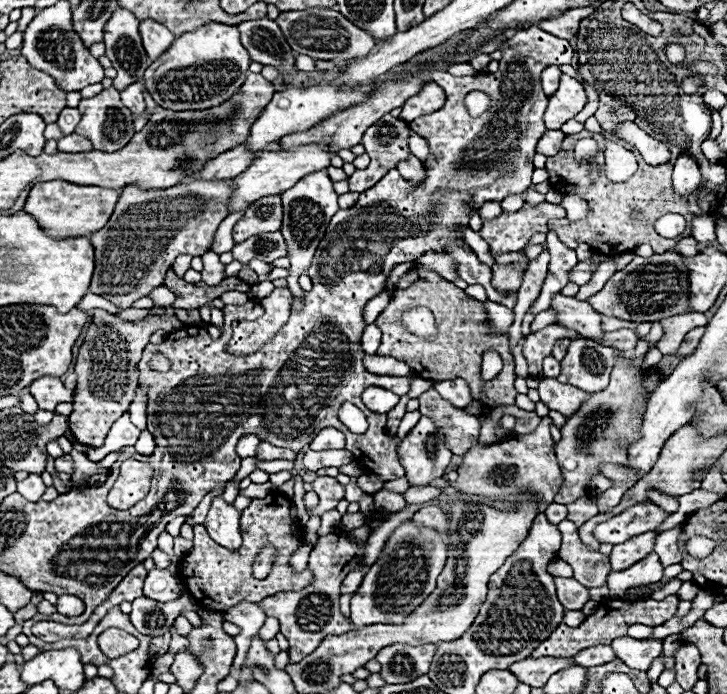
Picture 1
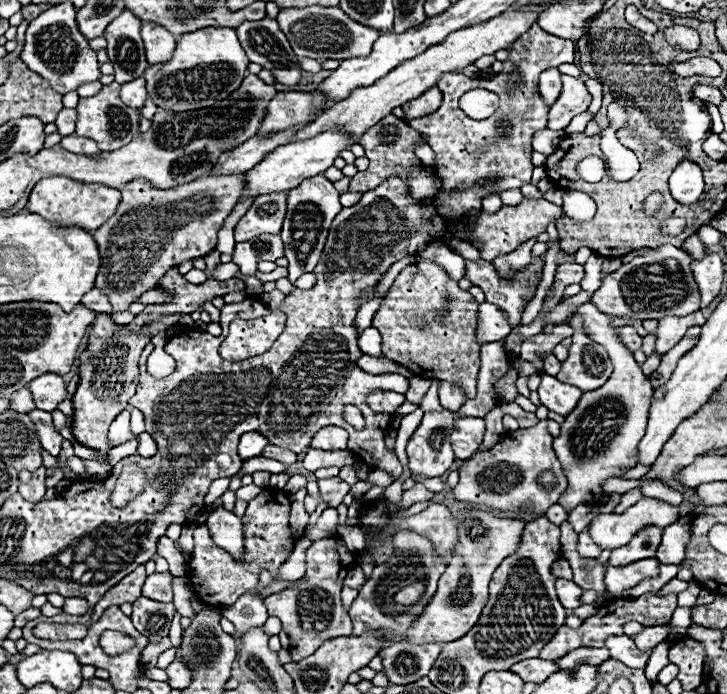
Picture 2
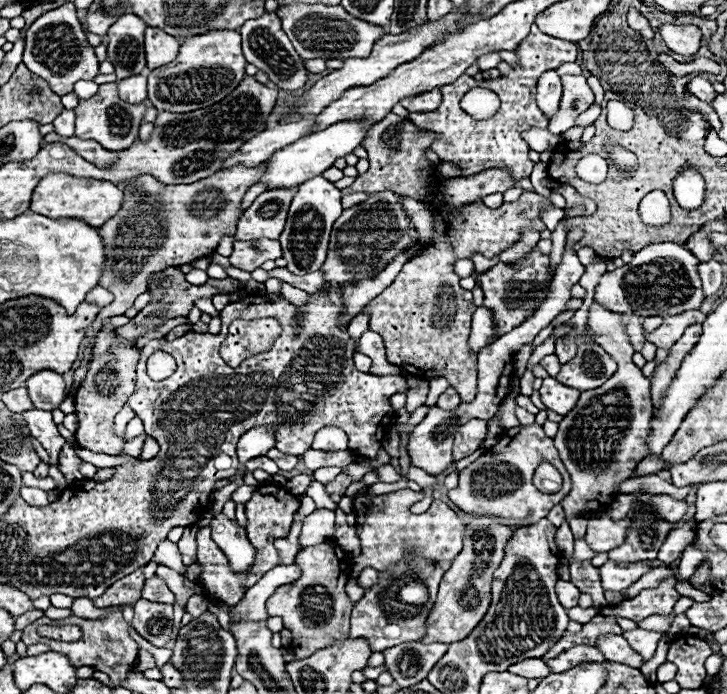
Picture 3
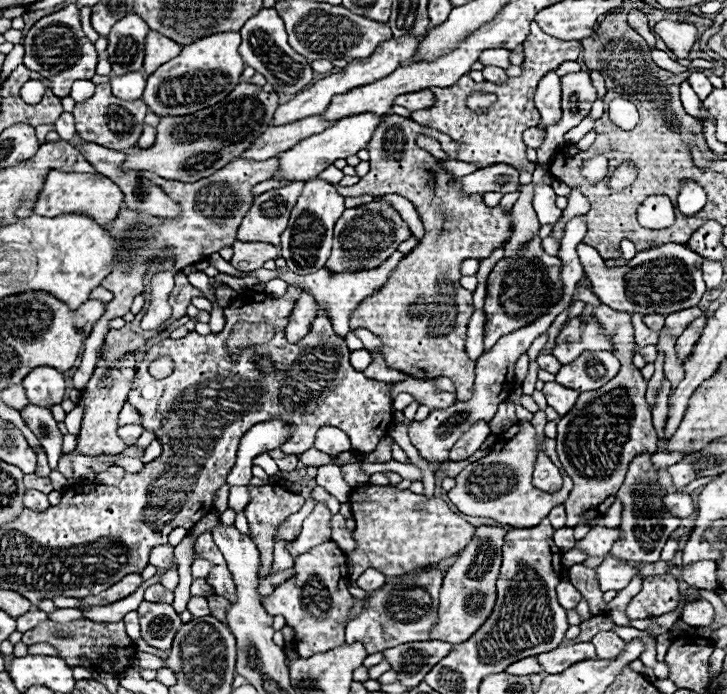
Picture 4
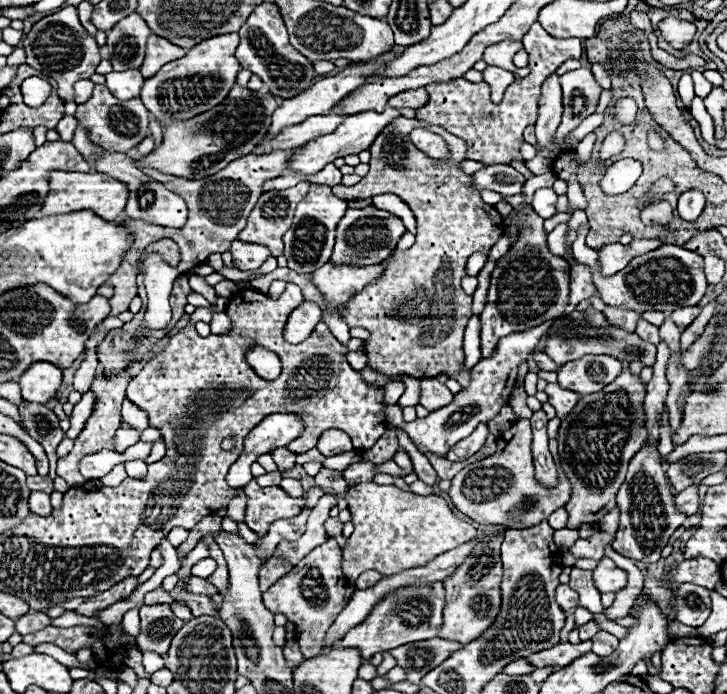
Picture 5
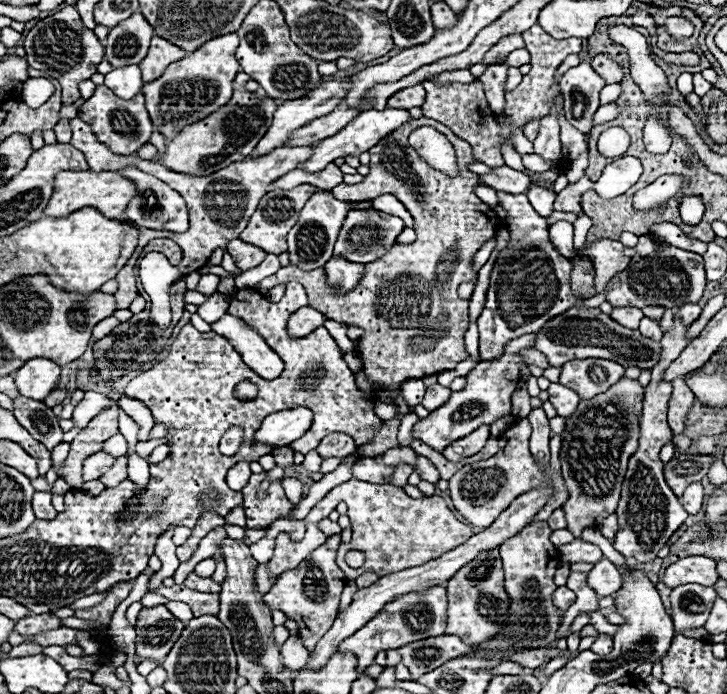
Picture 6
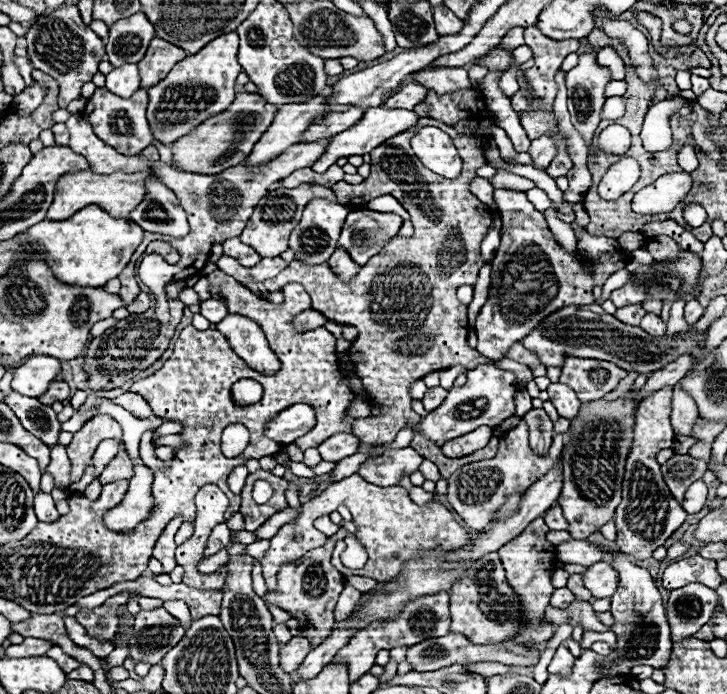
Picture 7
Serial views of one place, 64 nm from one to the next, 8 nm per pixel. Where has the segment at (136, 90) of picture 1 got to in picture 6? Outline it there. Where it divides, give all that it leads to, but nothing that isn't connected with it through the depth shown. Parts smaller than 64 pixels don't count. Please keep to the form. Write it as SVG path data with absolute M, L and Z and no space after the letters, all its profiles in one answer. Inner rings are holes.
M122 66L122 68L114 68L112 72L106 74L106 82L104 82L118 98L122 100L130 100L134 98L140 88L142 88L142 78L140 78L140 68L134 66Z

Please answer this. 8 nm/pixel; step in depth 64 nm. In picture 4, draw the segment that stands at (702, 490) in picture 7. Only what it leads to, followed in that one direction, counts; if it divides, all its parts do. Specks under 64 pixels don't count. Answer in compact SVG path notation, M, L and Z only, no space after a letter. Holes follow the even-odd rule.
M666 494L664 506L676 518L688 518L694 512L694 504L692 504L690 494Z

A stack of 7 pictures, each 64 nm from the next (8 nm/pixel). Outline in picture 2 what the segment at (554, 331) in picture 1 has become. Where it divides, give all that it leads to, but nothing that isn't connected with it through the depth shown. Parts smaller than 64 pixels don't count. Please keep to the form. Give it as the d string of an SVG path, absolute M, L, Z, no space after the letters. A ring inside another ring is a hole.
M556 324L550 334L540 332L540 334L536 334L536 336L526 338L526 342L522 342L522 350L520 350L518 356L520 356L520 360L528 360L528 362L532 362L538 370L542 370L542 360L546 358L546 354L550 354L552 348L554 348L558 342L562 342L564 338L568 338L568 336L572 336L572 334L574 334L574 330L572 330L570 326L566 326L566 324Z

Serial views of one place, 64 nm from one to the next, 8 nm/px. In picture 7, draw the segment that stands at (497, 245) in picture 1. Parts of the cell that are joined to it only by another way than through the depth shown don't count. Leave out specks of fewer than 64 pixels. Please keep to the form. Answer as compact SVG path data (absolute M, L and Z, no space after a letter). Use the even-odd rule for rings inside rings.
M430 117L420 118L414 127L396 134L394 138L388 138L370 154L372 172L362 184L338 182L332 186L338 202L366 204L380 194L392 194L410 212L414 236L392 238L392 242L388 242L380 254L362 266L350 284L340 282L336 274L332 274L330 266L326 266L326 262L318 266L306 266L294 260L278 276L264 280L264 286L268 292L274 292L282 290L290 282L298 282L310 294L314 310L322 312L328 320L358 328L358 338L348 350L348 356L370 396L370 402L384 410L382 416L370 416L354 422L352 432L362 438L360 452L368 452L374 446L394 442L398 430L402 430L402 426L410 420L416 426L416 436L410 446L420 456L432 460L440 468L442 478L450 478L450 474L454 474L460 466L494 457L499 439L492 436L486 447L470 456L455 460L446 458L442 450L434 446L434 442L422 438L418 432L418 422L422 418L410 408L408 386L410 382L420 380L430 372L446 370L456 364L464 364L468 370L472 370L486 360L466 342L468 306L456 298L458 286L476 284L478 270L484 264L480 258L480 242L488 234L492 214L488 206L484 206L470 192L470 182L476 178L476 168L486 164L486 160L470 136L462 136L453 126ZM424 126L440 128L456 144L464 170L458 178L448 180L436 176L414 156L410 138Z

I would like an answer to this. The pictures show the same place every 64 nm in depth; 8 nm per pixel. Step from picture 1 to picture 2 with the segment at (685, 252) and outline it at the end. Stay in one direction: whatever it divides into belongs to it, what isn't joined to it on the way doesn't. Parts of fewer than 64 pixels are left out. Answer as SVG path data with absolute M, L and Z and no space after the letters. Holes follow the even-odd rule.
M694 234L694 236L690 236L690 238L686 238L686 240L684 240L682 250L684 250L684 252L688 252L694 260L702 260L702 258L707 255L706 247L698 238L697 234Z

